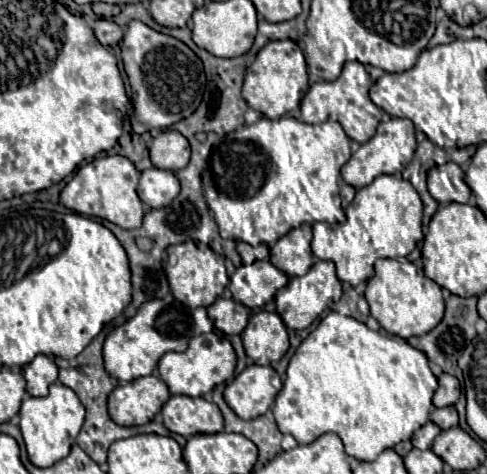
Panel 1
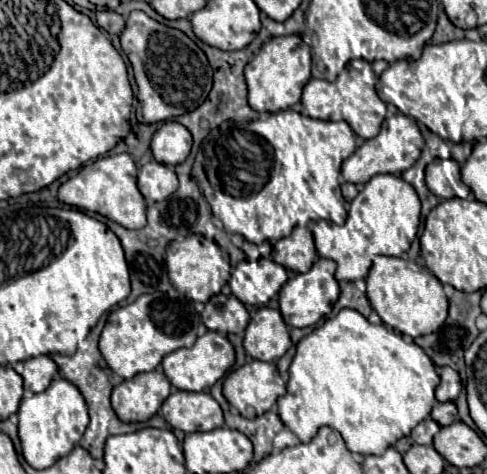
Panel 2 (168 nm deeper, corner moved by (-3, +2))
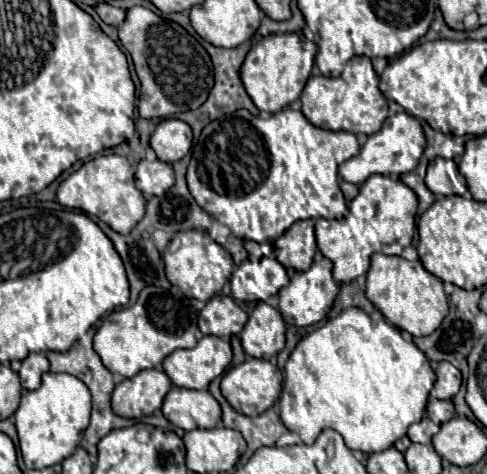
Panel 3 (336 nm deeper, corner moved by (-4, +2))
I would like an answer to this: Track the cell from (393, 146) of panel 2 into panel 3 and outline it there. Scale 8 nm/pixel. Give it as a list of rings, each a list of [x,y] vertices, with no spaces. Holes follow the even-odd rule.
[[[402,111],[396,115],[390,115],[384,121],[382,129],[368,137],[368,141],[364,143],[360,153],[356,157],[344,161],[338,167],[338,173],[344,181],[354,183],[354,185],[364,183],[370,175],[376,175],[376,173],[378,175],[402,175],[402,173],[412,171],[418,165],[418,161],[424,153],[424,147],[426,147],[426,137],[424,137],[420,121],[414,115]]]

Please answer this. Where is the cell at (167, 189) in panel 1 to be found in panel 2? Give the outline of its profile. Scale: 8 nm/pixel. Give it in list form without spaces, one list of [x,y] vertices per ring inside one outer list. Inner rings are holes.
[[[151,161],[141,167],[137,177],[139,191],[149,201],[165,201],[177,189],[177,175],[173,165]]]

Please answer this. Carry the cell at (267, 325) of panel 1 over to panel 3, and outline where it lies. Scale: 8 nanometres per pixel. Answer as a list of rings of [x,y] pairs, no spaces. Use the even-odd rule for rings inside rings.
[[[258,301],[242,329],[242,347],[252,357],[272,359],[284,349],[284,333],[286,327],[280,311],[264,301]]]

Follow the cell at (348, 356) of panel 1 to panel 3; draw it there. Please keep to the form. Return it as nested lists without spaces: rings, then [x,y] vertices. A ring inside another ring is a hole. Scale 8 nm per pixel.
[[[346,309],[300,339],[290,353],[286,363],[286,381],[278,401],[280,421],[306,445],[312,445],[322,429],[334,429],[344,437],[350,449],[360,449],[364,453],[386,451],[396,439],[406,435],[406,429],[412,423],[422,419],[434,379],[436,373],[432,371],[426,355],[414,345],[410,334],[388,323],[384,316],[372,321],[362,309]]]

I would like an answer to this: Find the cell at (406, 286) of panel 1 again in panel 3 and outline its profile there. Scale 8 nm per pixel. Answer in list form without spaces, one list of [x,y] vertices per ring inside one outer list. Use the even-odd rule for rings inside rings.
[[[374,253],[370,259],[366,297],[382,311],[382,315],[398,329],[408,331],[414,337],[434,333],[444,317],[448,315],[448,297],[444,293],[442,281],[428,273],[420,261],[406,261],[404,257],[392,257],[384,253]]]

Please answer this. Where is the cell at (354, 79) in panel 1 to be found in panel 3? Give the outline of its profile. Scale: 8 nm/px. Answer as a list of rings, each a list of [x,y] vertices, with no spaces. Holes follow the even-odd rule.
[[[352,57],[340,77],[310,77],[300,95],[304,117],[328,131],[348,131],[372,135],[380,129],[388,115],[386,97],[378,89],[378,75],[370,57]]]

